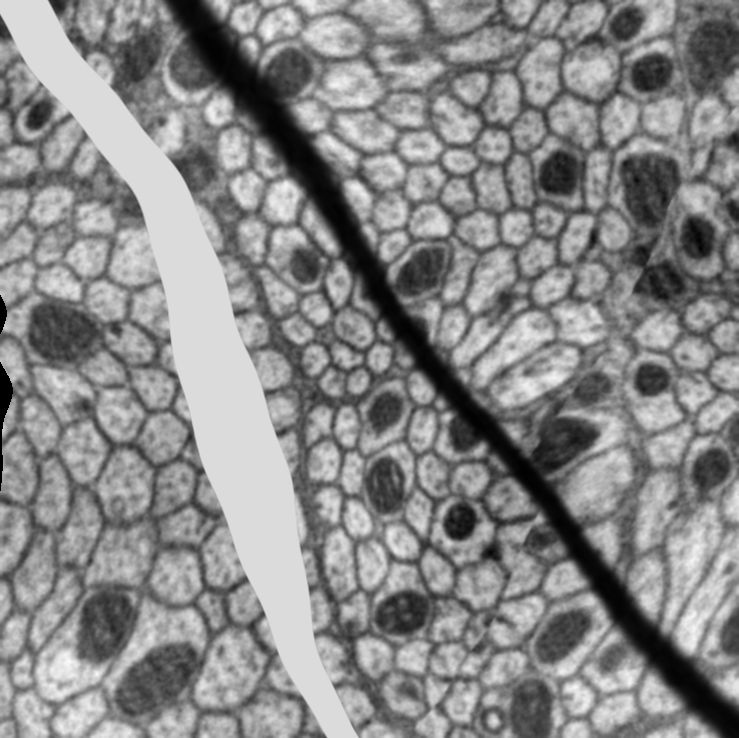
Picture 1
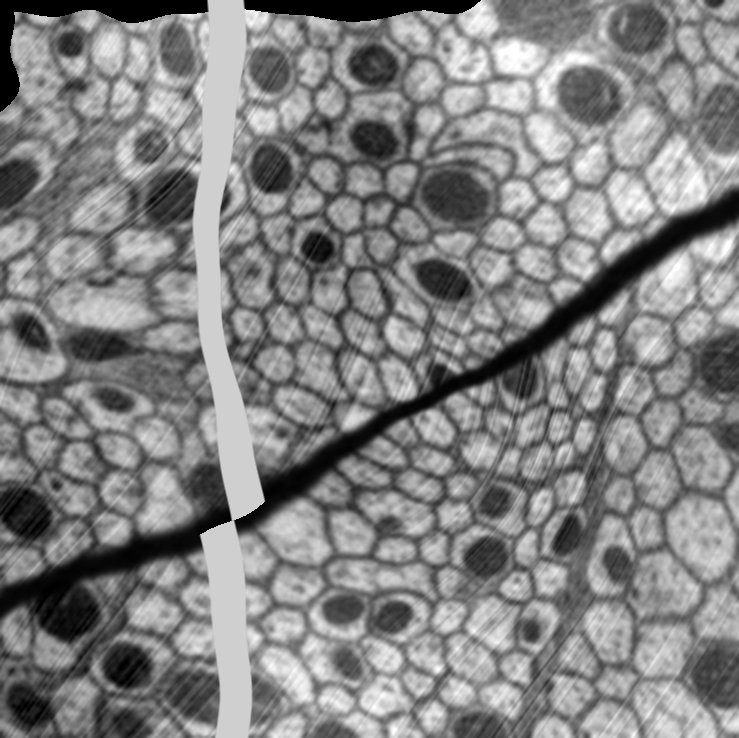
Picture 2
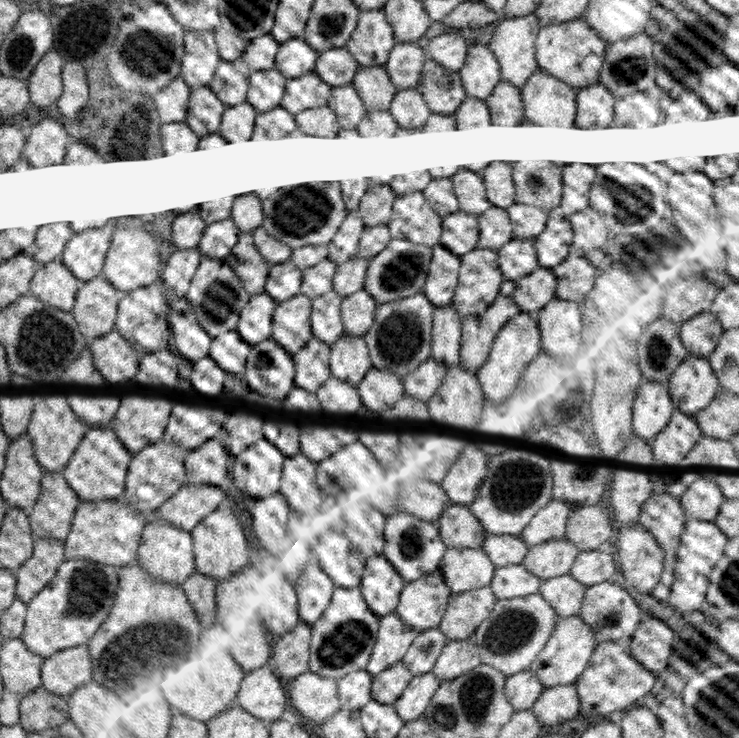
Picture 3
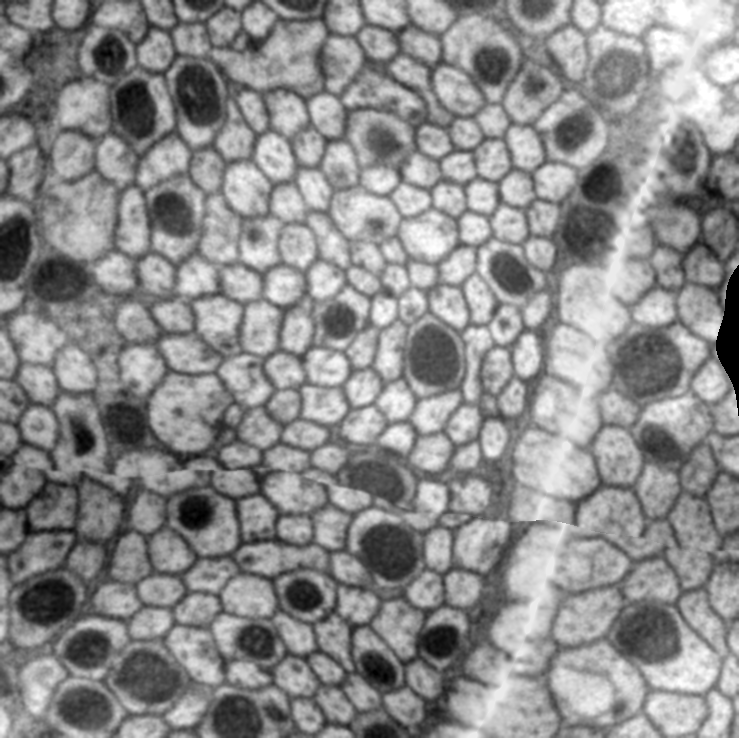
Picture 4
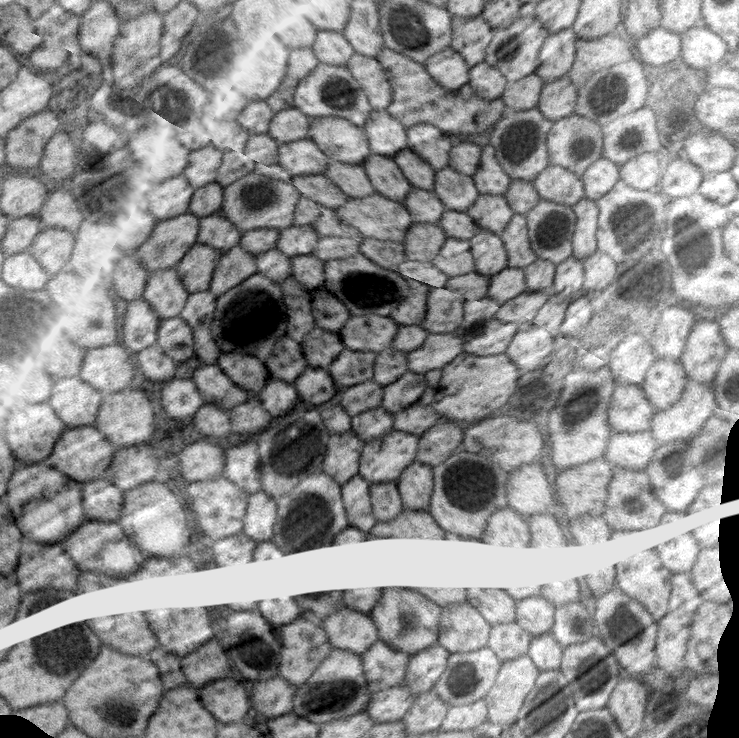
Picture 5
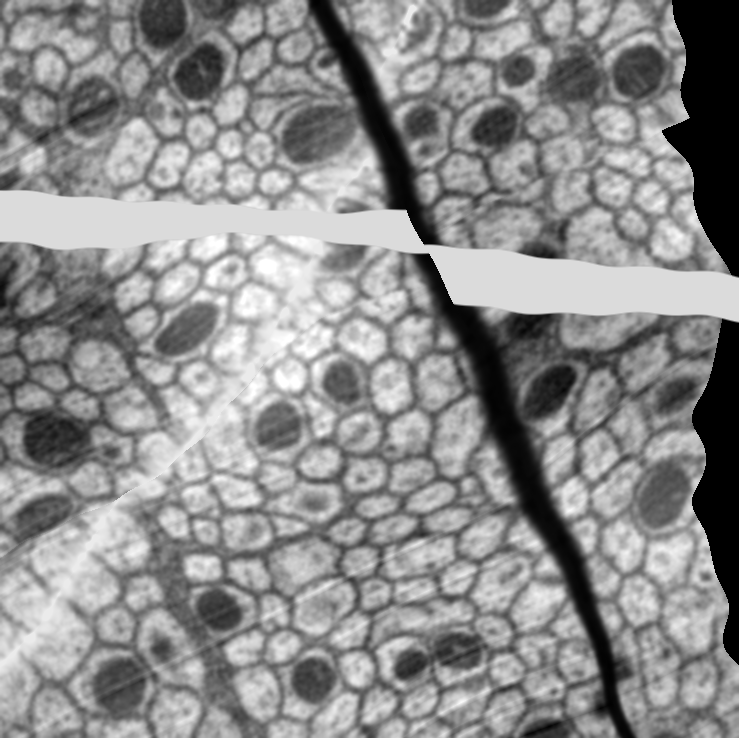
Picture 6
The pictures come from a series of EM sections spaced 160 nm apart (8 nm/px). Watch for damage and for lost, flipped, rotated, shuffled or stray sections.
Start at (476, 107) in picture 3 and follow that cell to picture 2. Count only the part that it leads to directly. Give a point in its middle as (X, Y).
(317, 243)

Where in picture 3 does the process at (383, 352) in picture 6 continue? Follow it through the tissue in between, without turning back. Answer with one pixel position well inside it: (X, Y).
(408, 219)

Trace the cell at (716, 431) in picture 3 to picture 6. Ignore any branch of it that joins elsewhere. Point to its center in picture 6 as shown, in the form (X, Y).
(613, 495)

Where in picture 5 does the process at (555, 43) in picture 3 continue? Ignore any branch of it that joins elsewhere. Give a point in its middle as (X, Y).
(570, 141)

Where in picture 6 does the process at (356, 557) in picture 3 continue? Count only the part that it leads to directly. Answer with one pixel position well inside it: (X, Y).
(357, 670)

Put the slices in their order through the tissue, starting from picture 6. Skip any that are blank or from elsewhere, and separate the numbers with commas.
6, 2, 4, 5, 1, 3

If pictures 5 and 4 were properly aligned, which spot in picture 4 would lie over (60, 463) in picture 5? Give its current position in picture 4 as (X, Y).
(593, 478)

